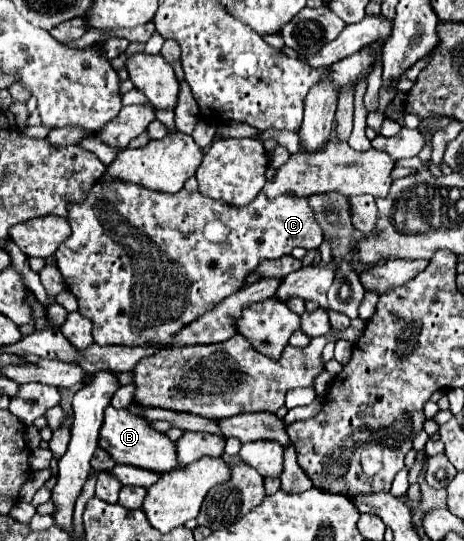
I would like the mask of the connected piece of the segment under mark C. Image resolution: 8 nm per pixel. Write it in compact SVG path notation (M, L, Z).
M99 181L81 205L69 205L67 211L73 233L55 253L57 267L65 277L67 289L77 297L79 313L93 321L97 345L167 345L183 325L199 319L225 297L239 291L259 259L279 259L289 255L293 247L319 249L323 243L321 227L315 223L315 215L303 197L269 199L265 193L259 193L253 203L233 207L185 189L167 195L127 181Z

